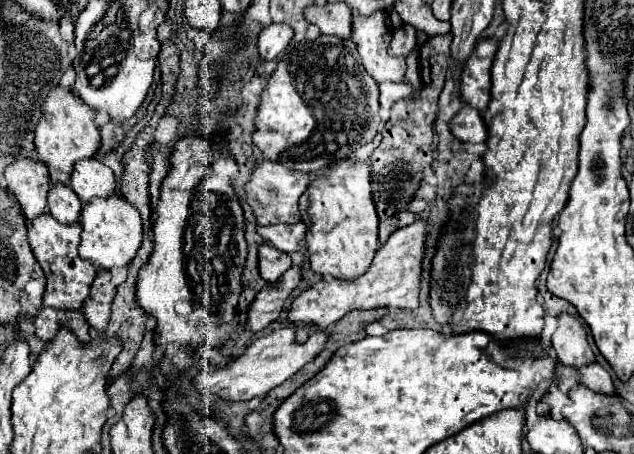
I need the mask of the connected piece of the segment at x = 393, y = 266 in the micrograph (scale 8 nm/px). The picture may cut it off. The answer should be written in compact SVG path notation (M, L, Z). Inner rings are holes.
M413 222L405 228L395 230L385 244L379 246L373 262L365 274L351 282L339 282L335 278L321 280L301 292L289 306L287 322L295 326L295 340L305 342L309 328L317 326L327 330L331 324L341 320L351 310L373 310L373 308L401 308L413 310L419 306L419 278L421 278L421 256L425 244L425 222Z

